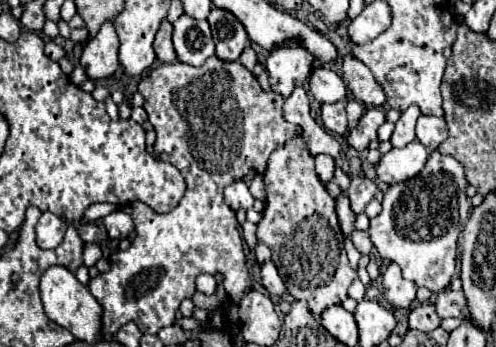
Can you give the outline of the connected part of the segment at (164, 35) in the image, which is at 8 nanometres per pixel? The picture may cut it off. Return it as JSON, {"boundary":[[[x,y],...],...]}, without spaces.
{"boundary":[[[164,20],[154,40],[154,52],[160,62],[176,62],[176,54],[172,48],[172,24]]]}

